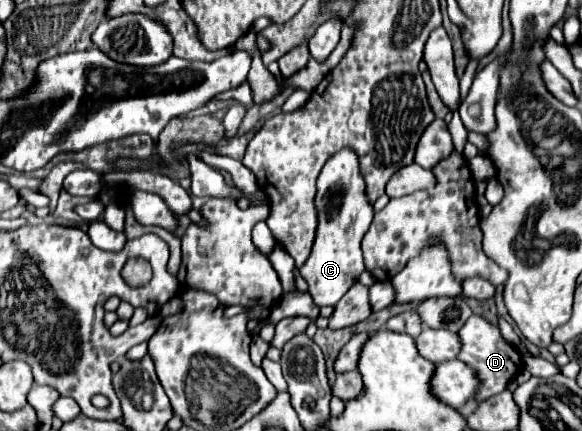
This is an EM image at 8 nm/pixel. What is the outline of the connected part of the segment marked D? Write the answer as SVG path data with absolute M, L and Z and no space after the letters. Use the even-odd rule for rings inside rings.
M471 316L471 320L467 320L467 324L463 324L463 328L459 330L459 338L461 338L463 348L459 350L457 360L465 362L469 368L475 370L475 376L479 376L479 392L471 398L473 404L479 404L479 402L503 392L507 382L519 374L519 370L523 366L521 354L501 338L501 332L497 326L489 324L481 316Z

